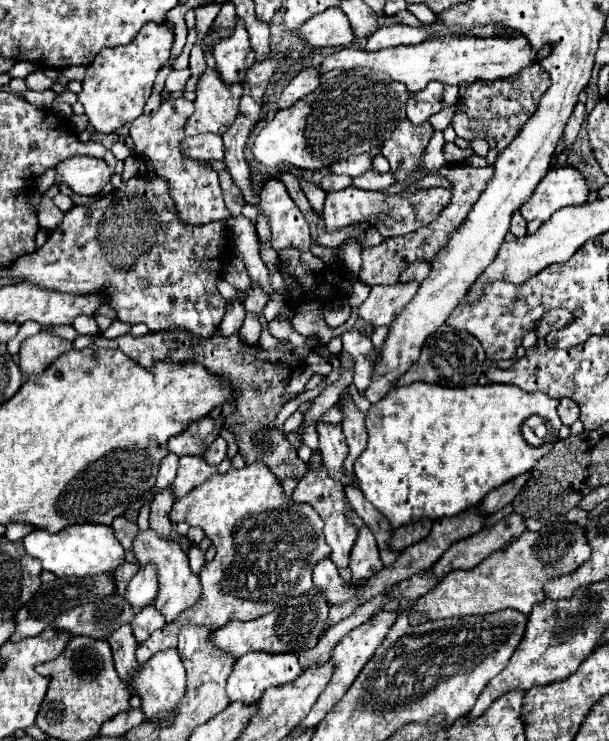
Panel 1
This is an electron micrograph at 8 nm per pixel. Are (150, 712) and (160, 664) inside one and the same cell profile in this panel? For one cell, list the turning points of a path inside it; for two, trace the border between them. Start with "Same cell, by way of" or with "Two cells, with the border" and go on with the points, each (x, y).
Same cell, by way of (160, 705)

